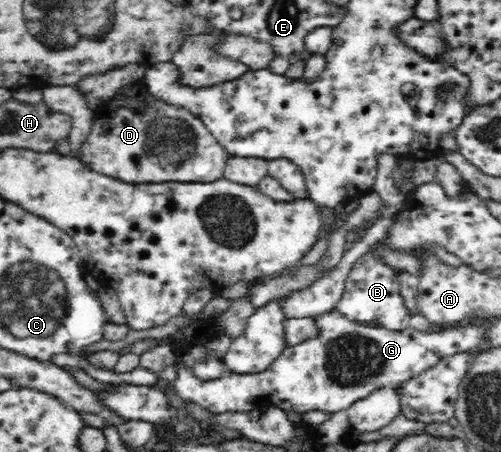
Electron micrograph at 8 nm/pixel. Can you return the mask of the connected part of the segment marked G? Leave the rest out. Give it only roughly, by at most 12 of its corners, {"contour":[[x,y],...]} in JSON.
{"contour":[[319,314],[319,336],[259,374],[173,388],[216,415],[274,406],[333,414],[399,392],[478,326],[389,330]]}

